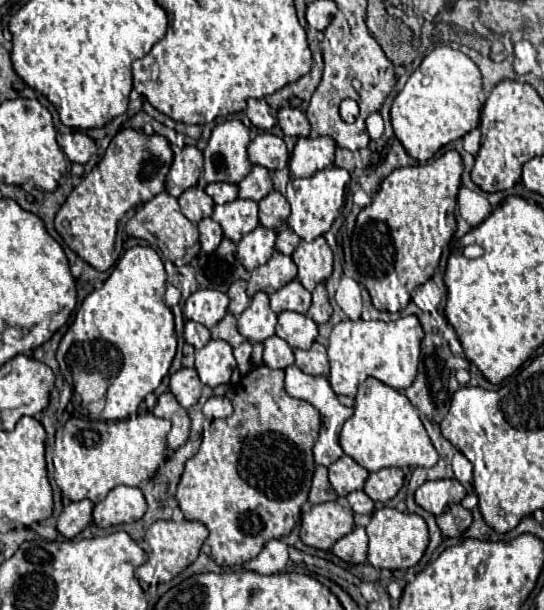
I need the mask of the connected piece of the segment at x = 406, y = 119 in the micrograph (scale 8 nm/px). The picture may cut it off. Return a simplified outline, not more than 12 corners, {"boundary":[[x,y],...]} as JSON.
{"boundary":[[437,46],[391,106],[407,154],[429,160],[479,126],[481,72]]}

